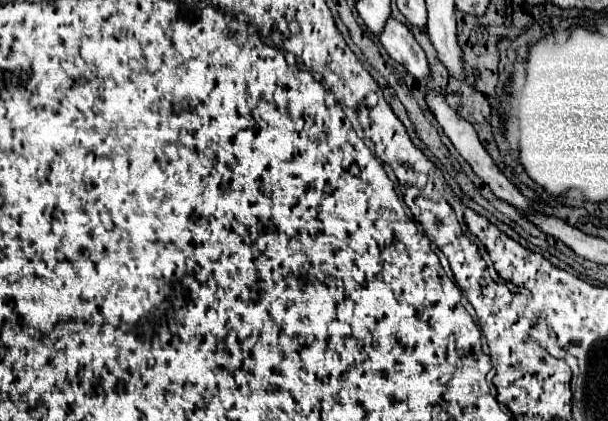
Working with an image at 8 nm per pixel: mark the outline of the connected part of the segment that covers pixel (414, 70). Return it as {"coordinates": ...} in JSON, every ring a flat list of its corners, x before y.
{"coordinates":[[390,19,386,23,386,29,382,31,380,43,384,45,386,53,400,63,414,79,418,81,430,81,430,65,422,51,422,47,416,43,414,35,404,23,398,23,396,19]]}

